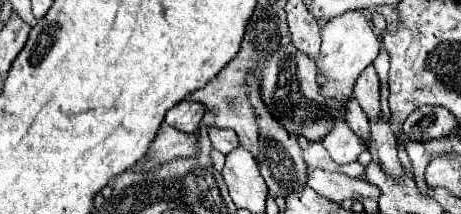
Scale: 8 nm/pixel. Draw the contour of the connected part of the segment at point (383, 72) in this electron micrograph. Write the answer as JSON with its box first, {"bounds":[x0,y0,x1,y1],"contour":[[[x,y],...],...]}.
{"bounds":[374,49,389,81],"contour":[[[380,49],[380,53],[378,53],[378,57],[376,57],[376,61],[374,61],[374,65],[376,65],[376,71],[378,71],[378,77],[380,81],[386,81],[389,72],[389,56],[386,55],[386,51],[384,49]]]}

